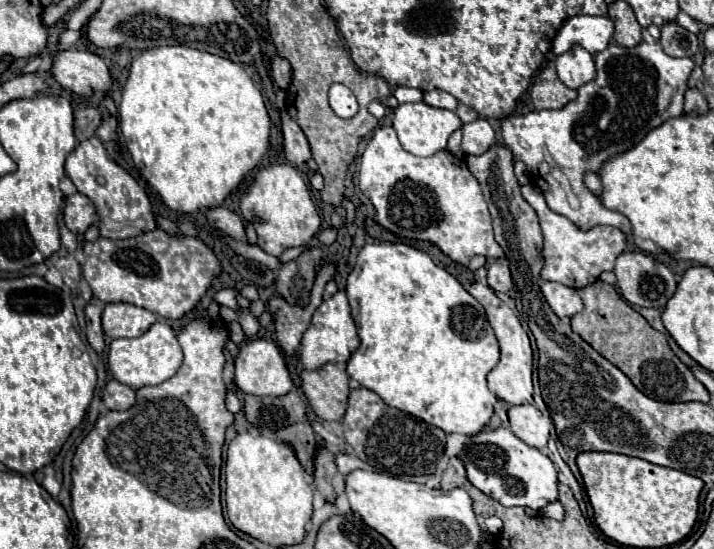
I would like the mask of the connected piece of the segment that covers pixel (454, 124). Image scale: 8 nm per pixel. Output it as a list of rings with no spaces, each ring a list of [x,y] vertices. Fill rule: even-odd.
[[[423,101],[421,103],[403,103],[395,109],[395,115],[393,115],[393,127],[399,135],[403,149],[419,157],[431,157],[437,151],[443,151],[447,147],[447,139],[451,137],[451,133],[455,129],[461,129],[461,125],[463,125],[461,119],[453,111],[429,107]]]

